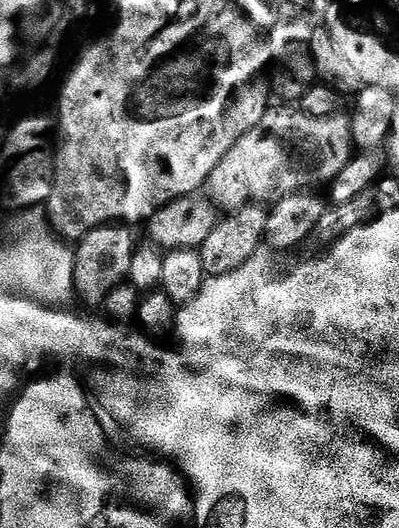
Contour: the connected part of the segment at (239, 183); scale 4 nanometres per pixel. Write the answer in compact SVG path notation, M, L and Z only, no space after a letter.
M274 106L272 109L266 110L259 125L255 125L255 129L251 129L243 137L239 137L239 141L235 141L235 145L231 145L231 149L227 149L227 157L223 157L223 161L219 161L219 165L215 165L211 177L205 182L204 194L209 202L222 212L228 213L240 207L246 207L248 203L269 205L294 191L308 192L310 189L319 188L317 186L320 183L328 185L333 182L339 169L343 169L343 165L347 165L349 160L354 157L355 148L348 114L307 117L307 113L303 113L299 109L293 108L292 111L289 108L292 106L281 106L285 107L275 108L276 106Z

